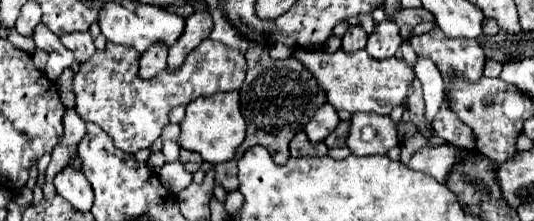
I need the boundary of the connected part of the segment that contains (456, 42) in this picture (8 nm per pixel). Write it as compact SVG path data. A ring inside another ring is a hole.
M434 26L422 36L410 40L414 52L422 58L430 58L444 76L444 90L448 88L448 76L464 74L470 80L478 80L484 70L484 50L476 40L466 38L446 38Z

